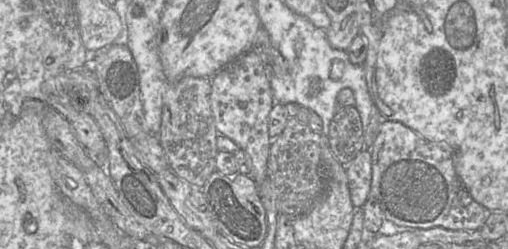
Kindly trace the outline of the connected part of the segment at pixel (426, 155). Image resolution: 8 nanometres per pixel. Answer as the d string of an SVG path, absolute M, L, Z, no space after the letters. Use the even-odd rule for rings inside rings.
M383 121L380 125L380 131L370 148L371 151L371 167L372 167L372 179L370 196L377 200L380 208L383 212L385 219L392 221L393 223L400 226L407 226L413 228L432 228L432 227L443 227L449 230L479 230L485 222L489 209L479 203L469 190L466 188L462 178L460 177L456 166L455 166L455 155L454 151L444 142L435 142L425 138L424 136L416 133L411 128L407 127L401 122L396 121Z

